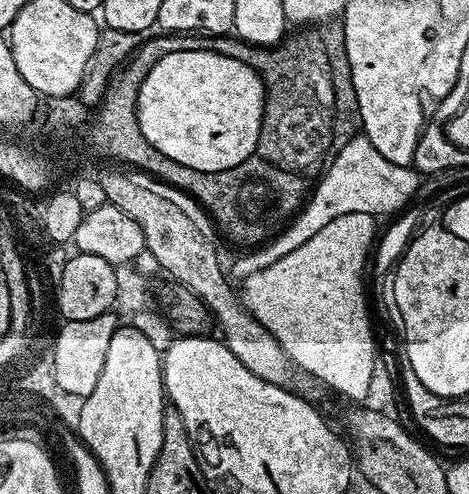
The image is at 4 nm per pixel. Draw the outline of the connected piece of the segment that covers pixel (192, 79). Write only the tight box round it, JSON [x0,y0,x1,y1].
[136,49,264,171]

